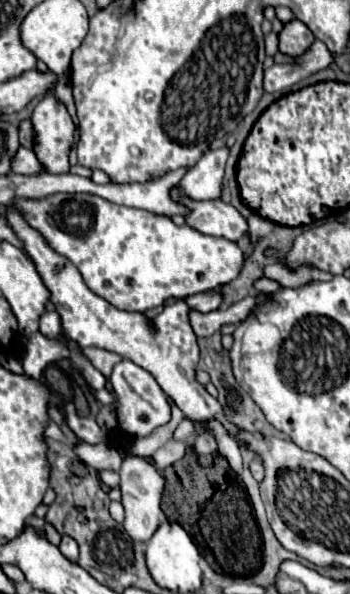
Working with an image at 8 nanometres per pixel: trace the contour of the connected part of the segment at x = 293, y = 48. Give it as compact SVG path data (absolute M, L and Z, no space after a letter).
M295 18L287 22L279 32L279 50L287 56L299 56L313 44L313 40L315 36L311 34L311 30Z

